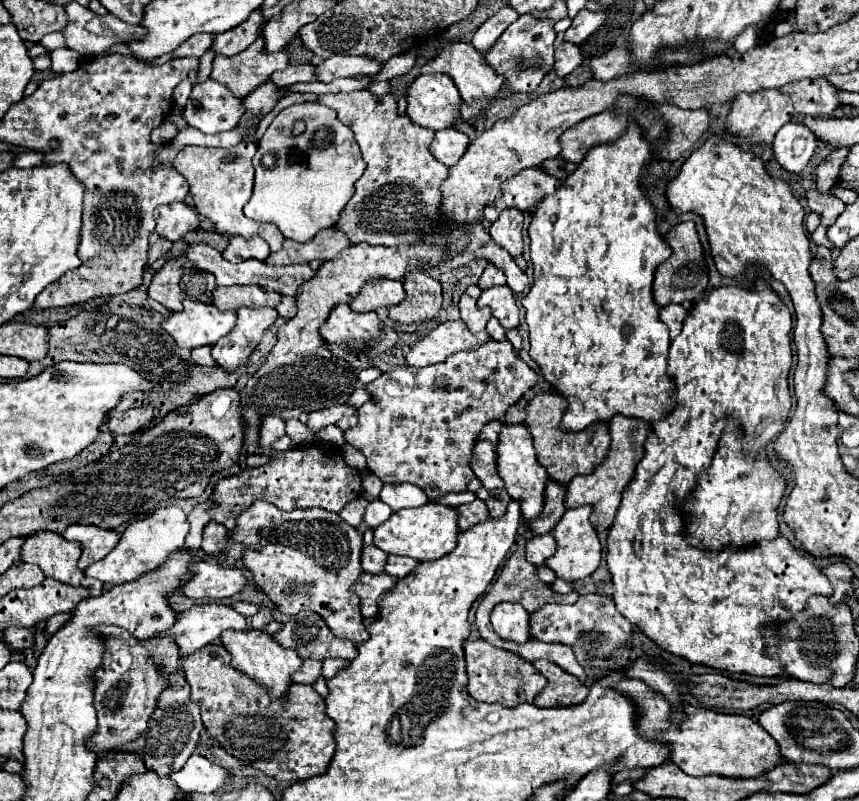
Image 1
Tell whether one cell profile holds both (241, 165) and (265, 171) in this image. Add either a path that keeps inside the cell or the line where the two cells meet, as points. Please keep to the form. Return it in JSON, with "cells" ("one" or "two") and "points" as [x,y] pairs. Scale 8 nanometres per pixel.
{"cells":"two","points":[[257,141],[258,150],[253,158],[255,169],[253,193],[248,203],[244,205],[243,212],[251,220],[275,225],[282,232],[285,239]]}

